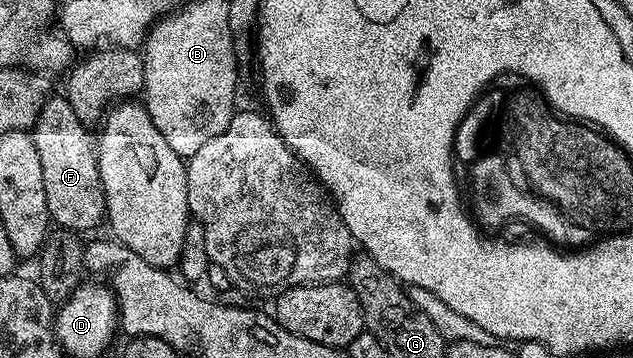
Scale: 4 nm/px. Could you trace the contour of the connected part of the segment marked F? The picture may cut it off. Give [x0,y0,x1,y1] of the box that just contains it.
[30,97,107,231]

